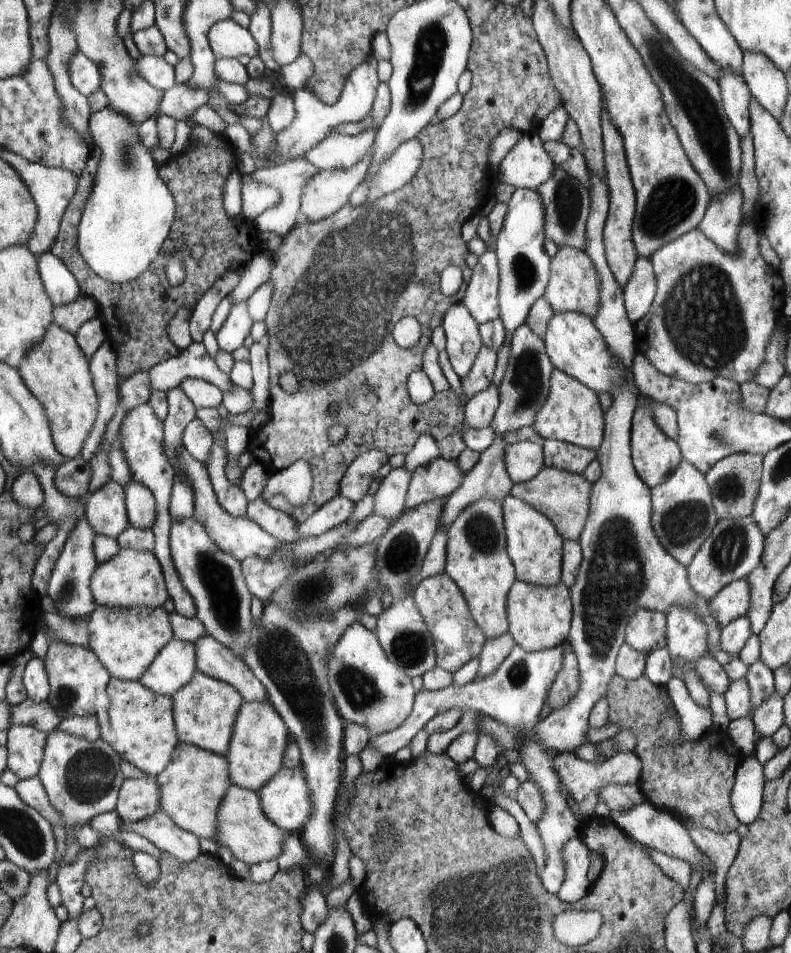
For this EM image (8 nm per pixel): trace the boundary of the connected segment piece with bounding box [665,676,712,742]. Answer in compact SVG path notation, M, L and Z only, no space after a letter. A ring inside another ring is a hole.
M672 677L665 686L670 700L679 716L680 738L683 741L695 741L712 730L711 710L707 711L689 697L686 685L682 679Z

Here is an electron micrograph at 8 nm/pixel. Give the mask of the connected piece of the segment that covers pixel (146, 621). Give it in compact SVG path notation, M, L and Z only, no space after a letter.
M96 605L84 619L88 648L115 679L138 681L156 655L173 639L168 613L163 607L110 608Z

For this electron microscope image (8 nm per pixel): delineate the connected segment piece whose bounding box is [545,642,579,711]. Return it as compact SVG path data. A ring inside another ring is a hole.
M567 642L562 668L558 671L552 686L548 689L548 694L545 696L545 704L548 704L552 711L559 711L575 697L578 689L578 661L571 646Z

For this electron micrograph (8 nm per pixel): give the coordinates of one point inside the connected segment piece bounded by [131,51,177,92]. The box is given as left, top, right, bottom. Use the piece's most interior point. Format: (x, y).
(159, 73)

